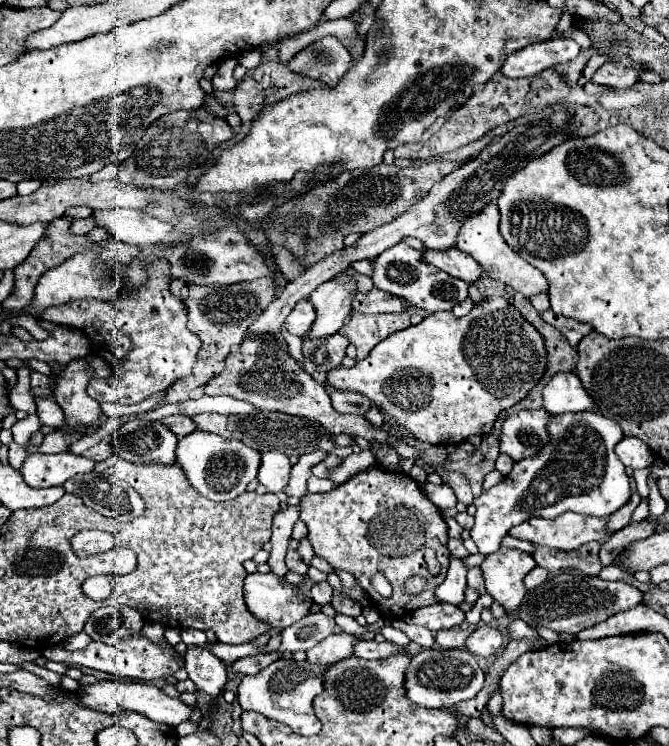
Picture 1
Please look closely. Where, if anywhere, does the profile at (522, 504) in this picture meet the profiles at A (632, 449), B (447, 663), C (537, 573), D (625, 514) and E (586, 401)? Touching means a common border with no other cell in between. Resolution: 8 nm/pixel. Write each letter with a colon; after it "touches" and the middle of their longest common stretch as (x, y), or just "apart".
A: touches (616, 453)
B: apart
C: apart
D: touches (621, 507)
E: touches (572, 412)

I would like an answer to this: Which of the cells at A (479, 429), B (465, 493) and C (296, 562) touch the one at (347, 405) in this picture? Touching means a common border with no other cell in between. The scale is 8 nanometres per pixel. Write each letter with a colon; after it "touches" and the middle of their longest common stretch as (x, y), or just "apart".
A: touches (355, 392)
B: touches (342, 413)
C: apart

